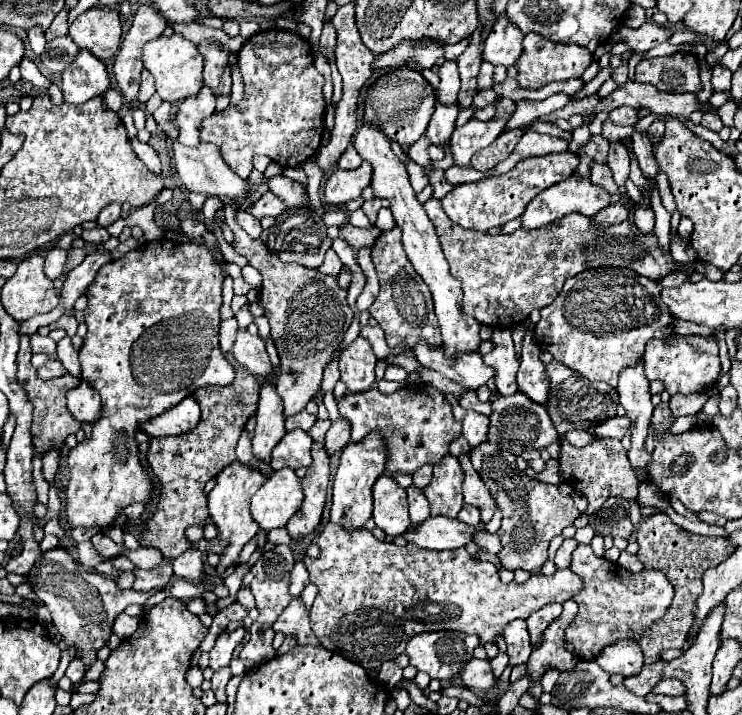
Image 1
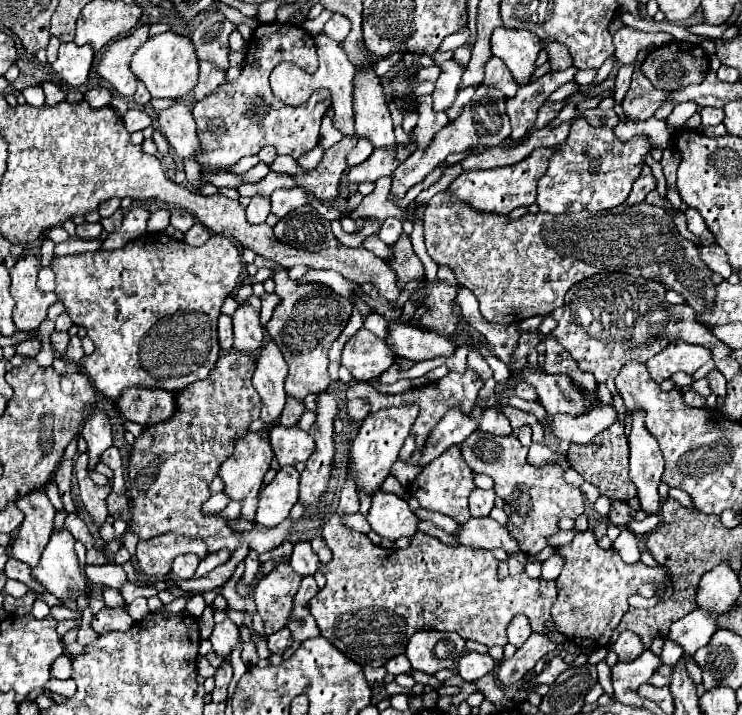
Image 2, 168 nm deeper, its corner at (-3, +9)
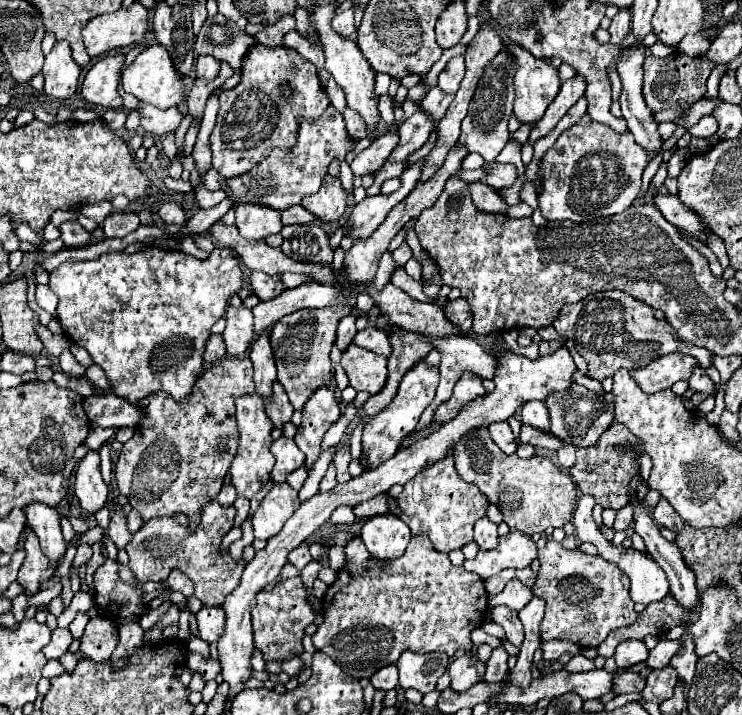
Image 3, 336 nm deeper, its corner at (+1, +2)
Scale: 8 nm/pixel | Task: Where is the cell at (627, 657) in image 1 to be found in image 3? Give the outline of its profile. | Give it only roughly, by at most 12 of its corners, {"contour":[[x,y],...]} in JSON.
{"contour":[[636,639],[620,643],[614,653],[618,667],[646,661],[648,649]]}

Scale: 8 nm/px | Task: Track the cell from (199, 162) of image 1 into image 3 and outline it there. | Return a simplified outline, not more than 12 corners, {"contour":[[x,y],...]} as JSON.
{"contour":[[140,105],[142,129],[154,137],[176,131],[182,121],[178,107]]}

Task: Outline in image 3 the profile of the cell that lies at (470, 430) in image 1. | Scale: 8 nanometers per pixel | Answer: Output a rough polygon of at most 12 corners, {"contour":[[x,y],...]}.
{"contour":[[508,421],[488,427],[490,437],[504,453],[514,453],[516,443]]}

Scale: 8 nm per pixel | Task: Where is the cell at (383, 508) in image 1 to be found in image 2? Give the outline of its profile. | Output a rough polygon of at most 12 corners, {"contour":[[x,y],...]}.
{"contour":[[376,492],[366,520],[378,536],[412,538],[418,518],[396,494]]}

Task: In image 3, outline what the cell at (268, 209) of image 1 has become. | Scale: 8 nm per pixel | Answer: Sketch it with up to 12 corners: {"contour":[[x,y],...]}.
{"contour":[[302,205],[284,209],[282,225],[312,223],[314,215]]}

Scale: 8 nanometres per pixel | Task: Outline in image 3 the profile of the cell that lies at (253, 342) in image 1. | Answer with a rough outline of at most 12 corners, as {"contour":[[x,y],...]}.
{"contour":[[228,307],[224,341],[242,357],[254,341],[252,311]]}

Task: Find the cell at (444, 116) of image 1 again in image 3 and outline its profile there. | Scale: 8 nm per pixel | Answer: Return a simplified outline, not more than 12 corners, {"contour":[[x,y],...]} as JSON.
{"contour":[[464,57],[448,61],[438,77],[444,95],[456,95],[464,77]]}

